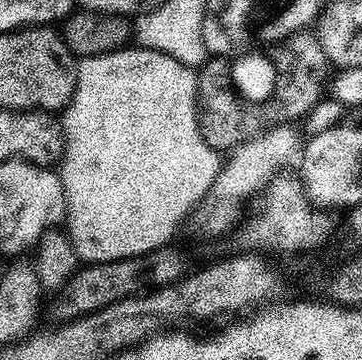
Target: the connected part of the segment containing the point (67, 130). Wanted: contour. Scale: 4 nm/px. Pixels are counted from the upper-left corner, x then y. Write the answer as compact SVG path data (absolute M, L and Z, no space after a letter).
M126 45L120 51L81 59L77 63L77 84L69 103L63 108L59 122L61 133L65 137L65 151L59 160L63 215L65 211L65 219L69 222L67 236L73 250L76 251L78 260L86 264L115 263L120 259L146 255L148 251L156 251L157 248L166 246L170 242L169 238L179 231L189 212L205 196L223 162L222 156L203 141L203 133L197 124L197 77L194 68L175 61L175 57L167 57L167 53L159 53L146 47Z

